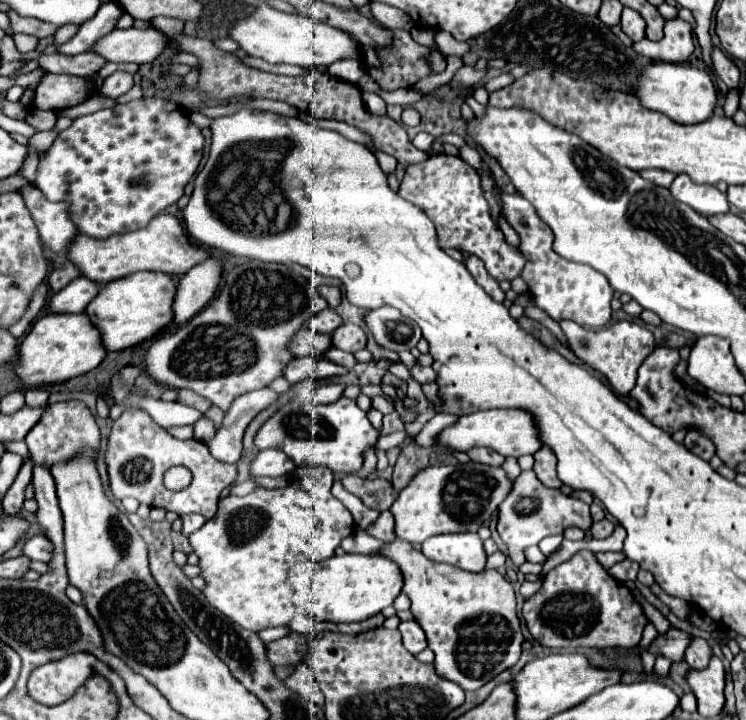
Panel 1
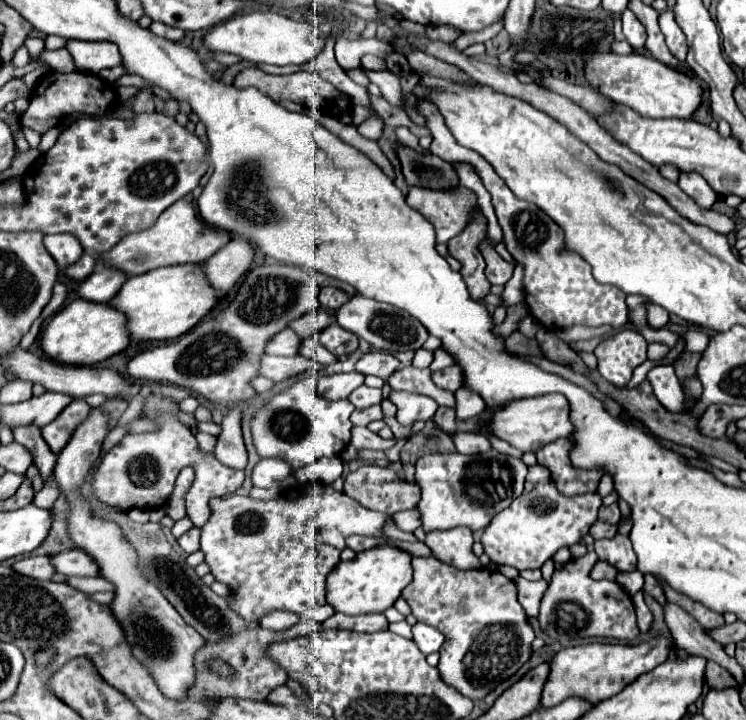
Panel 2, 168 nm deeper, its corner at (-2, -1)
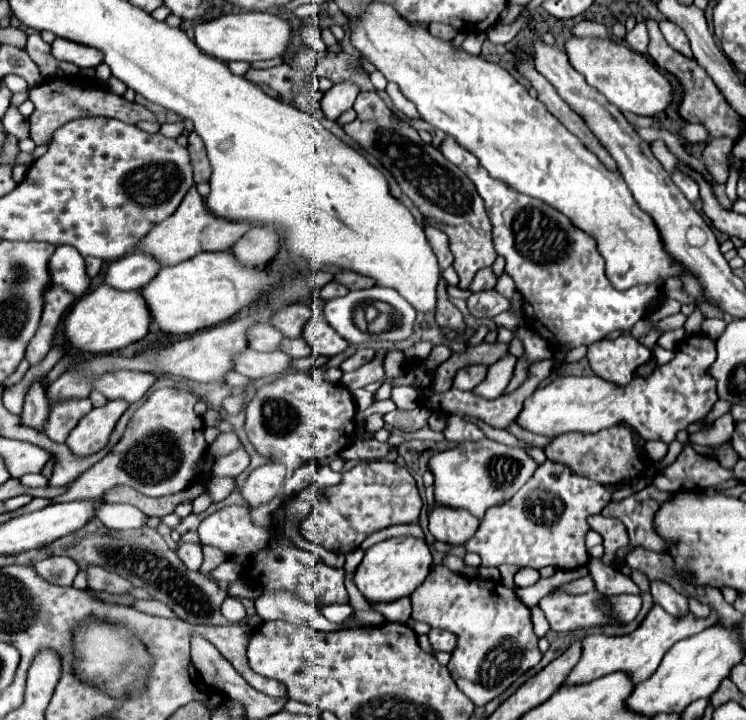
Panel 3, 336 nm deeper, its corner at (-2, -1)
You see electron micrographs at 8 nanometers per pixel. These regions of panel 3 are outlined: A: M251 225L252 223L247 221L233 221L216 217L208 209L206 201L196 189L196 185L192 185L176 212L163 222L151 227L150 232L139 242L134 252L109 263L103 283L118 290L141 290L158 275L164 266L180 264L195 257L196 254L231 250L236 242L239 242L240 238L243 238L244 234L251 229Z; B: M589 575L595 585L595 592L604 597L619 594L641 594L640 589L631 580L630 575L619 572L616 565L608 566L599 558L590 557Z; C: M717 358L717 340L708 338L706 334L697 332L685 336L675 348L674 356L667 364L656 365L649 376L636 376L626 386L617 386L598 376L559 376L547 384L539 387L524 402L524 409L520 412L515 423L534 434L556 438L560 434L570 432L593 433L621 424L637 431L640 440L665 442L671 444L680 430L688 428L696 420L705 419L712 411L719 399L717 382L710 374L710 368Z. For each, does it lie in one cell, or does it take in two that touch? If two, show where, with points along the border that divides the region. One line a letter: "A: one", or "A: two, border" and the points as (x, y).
A: two, border (136, 250), (150, 253), (163, 266)
B: one
C: one

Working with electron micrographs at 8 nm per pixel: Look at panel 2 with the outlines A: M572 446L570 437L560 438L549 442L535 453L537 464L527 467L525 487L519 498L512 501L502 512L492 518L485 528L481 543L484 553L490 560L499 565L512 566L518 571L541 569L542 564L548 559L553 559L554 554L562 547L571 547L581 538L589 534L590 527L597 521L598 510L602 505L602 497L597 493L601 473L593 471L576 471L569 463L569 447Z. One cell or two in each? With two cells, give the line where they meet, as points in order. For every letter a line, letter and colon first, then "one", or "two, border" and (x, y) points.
A: two, border (537, 464), (540, 463), (548, 471), (553, 484), (564, 495), (571, 496), (596, 492)

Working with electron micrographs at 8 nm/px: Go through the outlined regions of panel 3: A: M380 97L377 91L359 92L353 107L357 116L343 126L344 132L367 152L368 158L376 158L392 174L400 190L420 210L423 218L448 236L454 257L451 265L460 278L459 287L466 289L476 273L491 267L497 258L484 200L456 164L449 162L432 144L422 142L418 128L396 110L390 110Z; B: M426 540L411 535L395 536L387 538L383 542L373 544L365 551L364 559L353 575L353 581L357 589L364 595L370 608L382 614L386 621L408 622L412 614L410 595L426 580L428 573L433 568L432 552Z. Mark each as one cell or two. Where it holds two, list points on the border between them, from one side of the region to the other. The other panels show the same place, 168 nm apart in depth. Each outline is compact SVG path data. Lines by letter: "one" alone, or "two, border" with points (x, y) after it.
A: one
B: two, border (409, 597), (402, 596), (390, 601), (368, 601)

